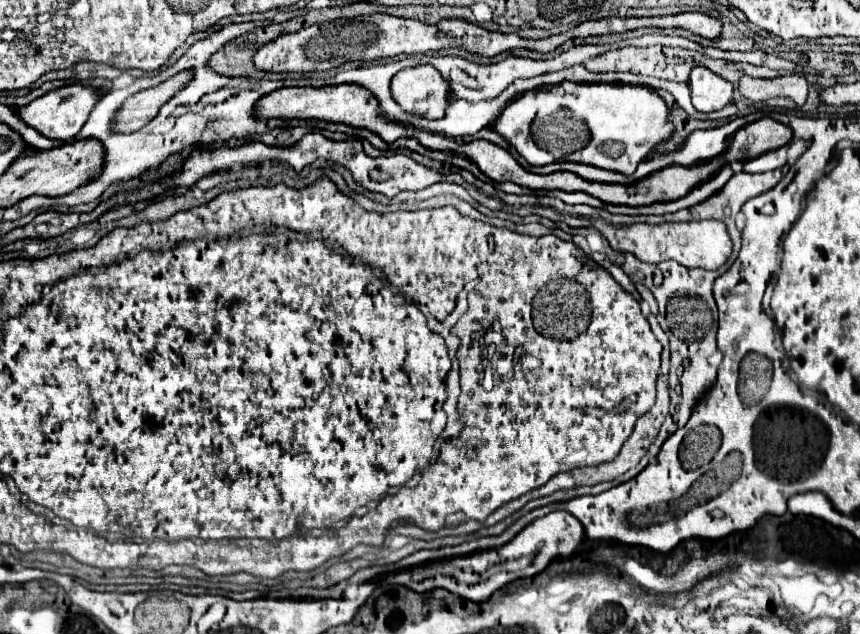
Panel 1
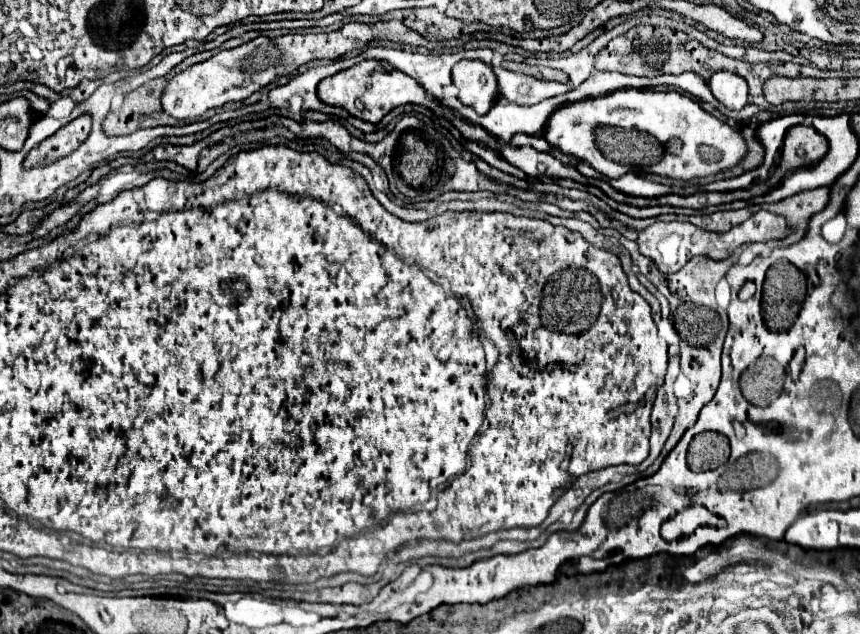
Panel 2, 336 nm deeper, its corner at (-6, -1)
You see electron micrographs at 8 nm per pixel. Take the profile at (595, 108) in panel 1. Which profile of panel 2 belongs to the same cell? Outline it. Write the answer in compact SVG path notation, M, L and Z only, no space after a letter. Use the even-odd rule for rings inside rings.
M620 89L610 95L564 105L550 117L544 137L548 143L558 147L566 155L574 155L580 161L592 165L602 175L616 179L628 173L630 167L608 163L608 159L604 159L600 151L596 151L596 141L592 139L592 127L604 127L604 123L612 123L612 127L636 127L638 131L648 131L650 135L656 135L656 139L672 139L672 137L680 139L682 141L680 155L666 155L658 165L650 167L650 173L662 177L666 175L670 179L690 181L694 177L716 175L718 171L736 167L748 153L746 141L738 129L706 113L694 99L676 91L656 93L656 91L640 91L640 89Z

